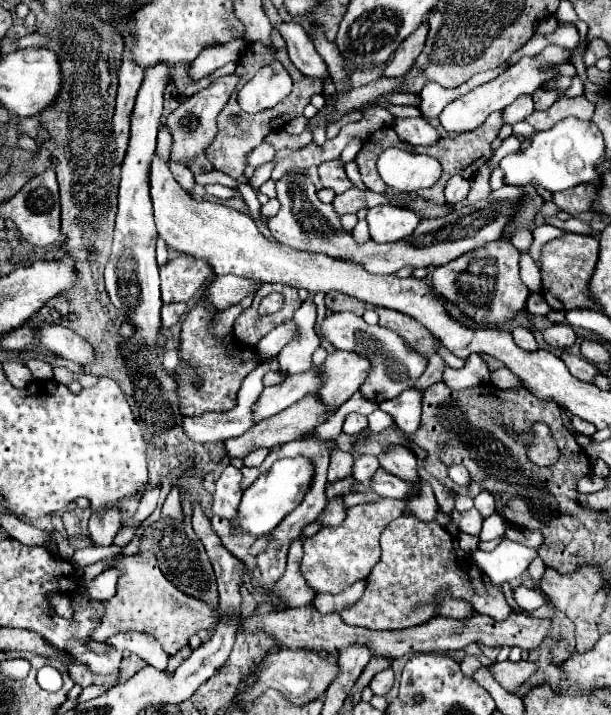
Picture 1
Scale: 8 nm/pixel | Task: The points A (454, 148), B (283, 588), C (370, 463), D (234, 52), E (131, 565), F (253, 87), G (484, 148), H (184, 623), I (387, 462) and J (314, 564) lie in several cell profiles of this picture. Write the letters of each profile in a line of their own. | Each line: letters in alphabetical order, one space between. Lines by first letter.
A G
B
C
D
E H
F
I
J

